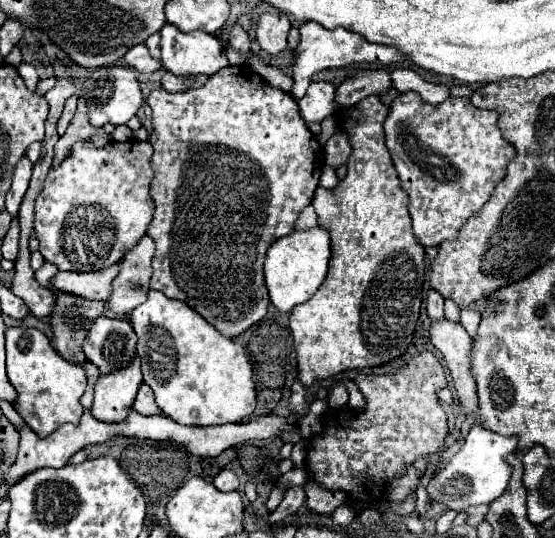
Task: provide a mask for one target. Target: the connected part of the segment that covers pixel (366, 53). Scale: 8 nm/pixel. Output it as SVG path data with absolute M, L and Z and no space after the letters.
M306 21L300 27L300 45L294 51L294 57L298 59L292 67L292 78L294 80L292 93L296 100L300 101L306 95L306 89L310 85L310 77L318 71L330 69L330 67L346 67L352 63L376 63L376 65L390 65L396 61L404 61L406 57L398 53L398 49L390 49L386 45L370 45L362 35L352 33L348 29L336 27L326 29L314 21Z

